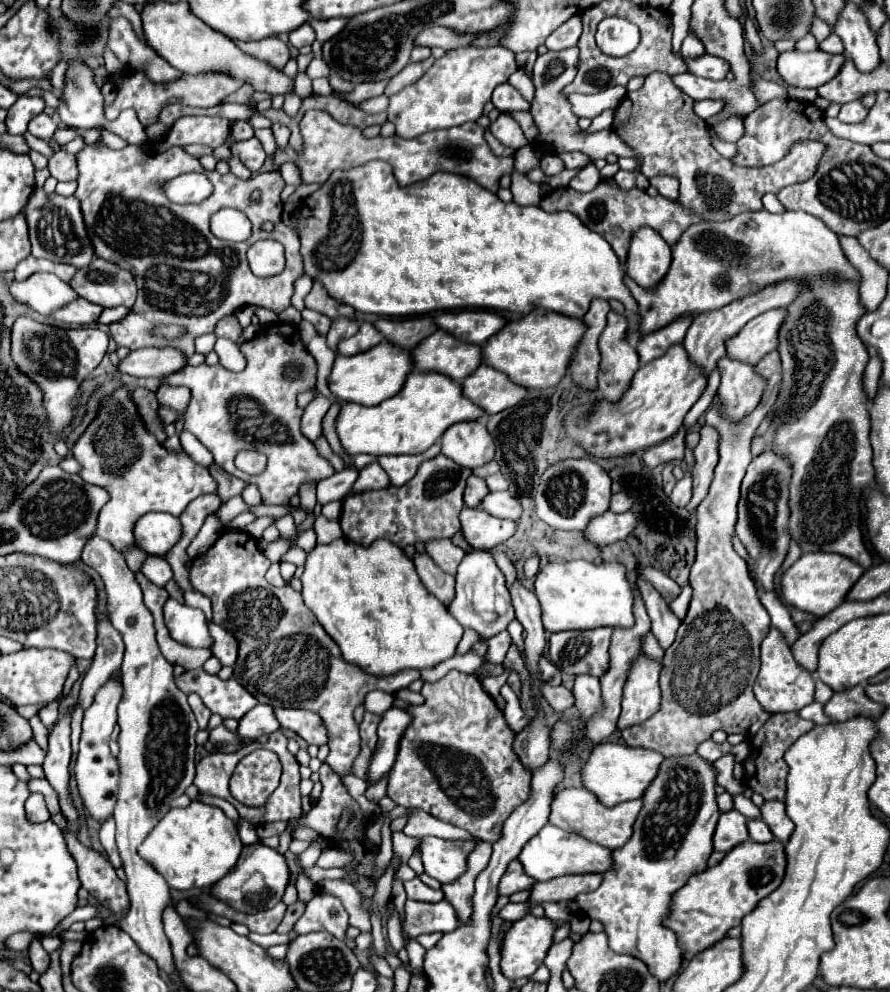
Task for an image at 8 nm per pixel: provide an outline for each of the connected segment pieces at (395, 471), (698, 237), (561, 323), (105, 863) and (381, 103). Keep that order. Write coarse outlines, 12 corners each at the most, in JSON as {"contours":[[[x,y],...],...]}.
{"contours":[[[437,441],[419,455],[381,455],[391,485],[405,485],[423,461],[441,453]],[[805,213],[697,223],[655,287],[647,335],[785,277],[859,277]],[[535,309],[481,345],[525,389],[555,387],[585,329]],[[61,811],[59,825],[81,887],[113,913],[129,909],[125,881],[99,851],[85,847]],[[379,95],[353,103],[363,113],[381,113],[389,97]]]}

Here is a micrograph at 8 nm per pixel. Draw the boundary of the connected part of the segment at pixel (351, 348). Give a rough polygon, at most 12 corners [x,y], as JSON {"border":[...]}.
{"border":[[373,323],[337,345],[339,355],[357,355],[381,343]]}

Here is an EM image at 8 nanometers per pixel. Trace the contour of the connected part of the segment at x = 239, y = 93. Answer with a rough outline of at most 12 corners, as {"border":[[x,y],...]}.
{"border":[[243,85],[223,103],[249,105],[256,110],[251,100],[255,90],[251,85]]}

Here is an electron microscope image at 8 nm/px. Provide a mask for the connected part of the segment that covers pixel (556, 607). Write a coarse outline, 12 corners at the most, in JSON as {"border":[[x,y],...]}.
{"border":[[547,563],[549,633],[633,625],[619,563]]}

